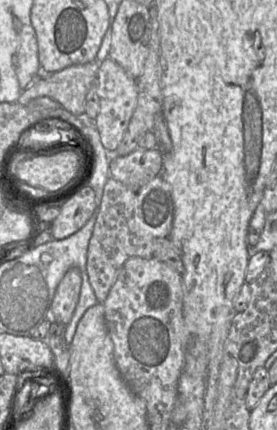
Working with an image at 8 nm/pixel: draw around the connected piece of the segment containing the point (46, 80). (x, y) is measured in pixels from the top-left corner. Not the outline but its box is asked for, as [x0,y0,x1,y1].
[17,60,100,115]

